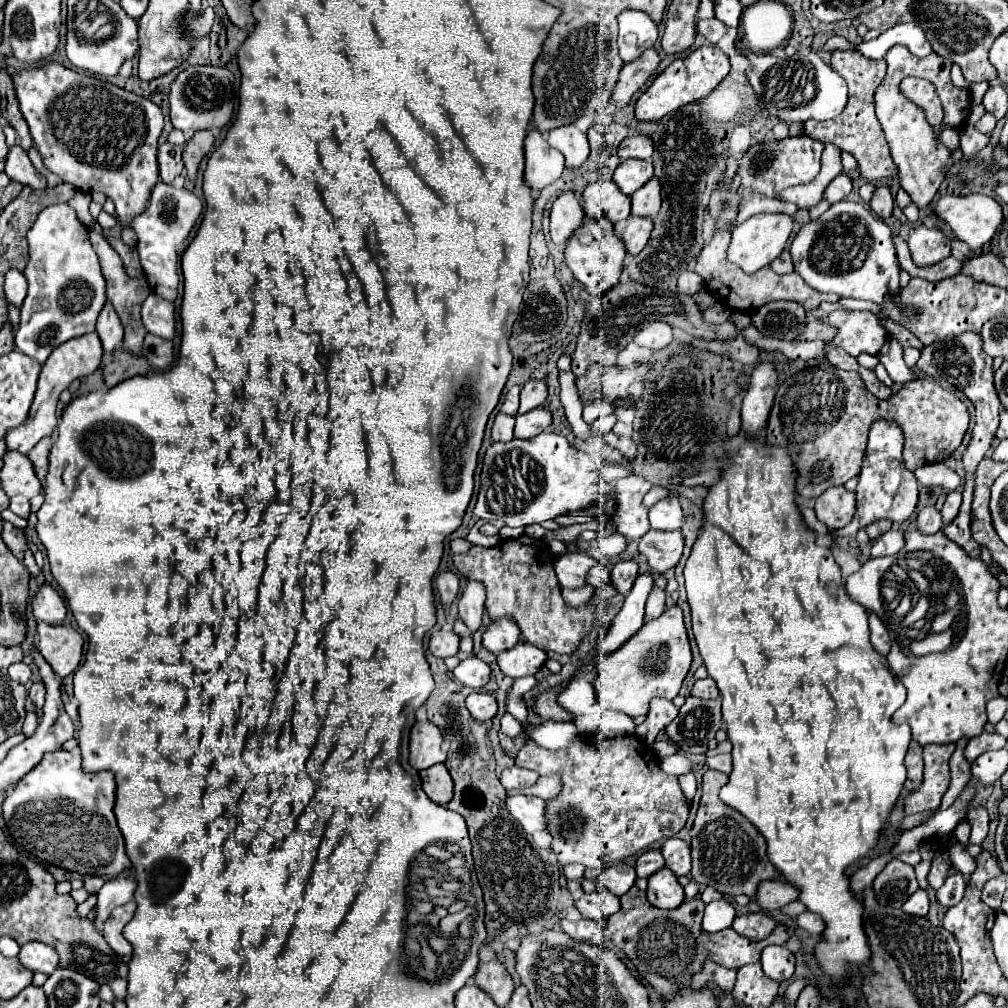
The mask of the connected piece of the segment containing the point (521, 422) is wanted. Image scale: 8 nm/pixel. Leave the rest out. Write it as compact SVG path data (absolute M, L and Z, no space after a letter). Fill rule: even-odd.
M544 406L530 410L526 414L516 414L514 438L534 438L536 434L548 430L550 424L552 424L552 416L550 416L548 408L544 408Z

